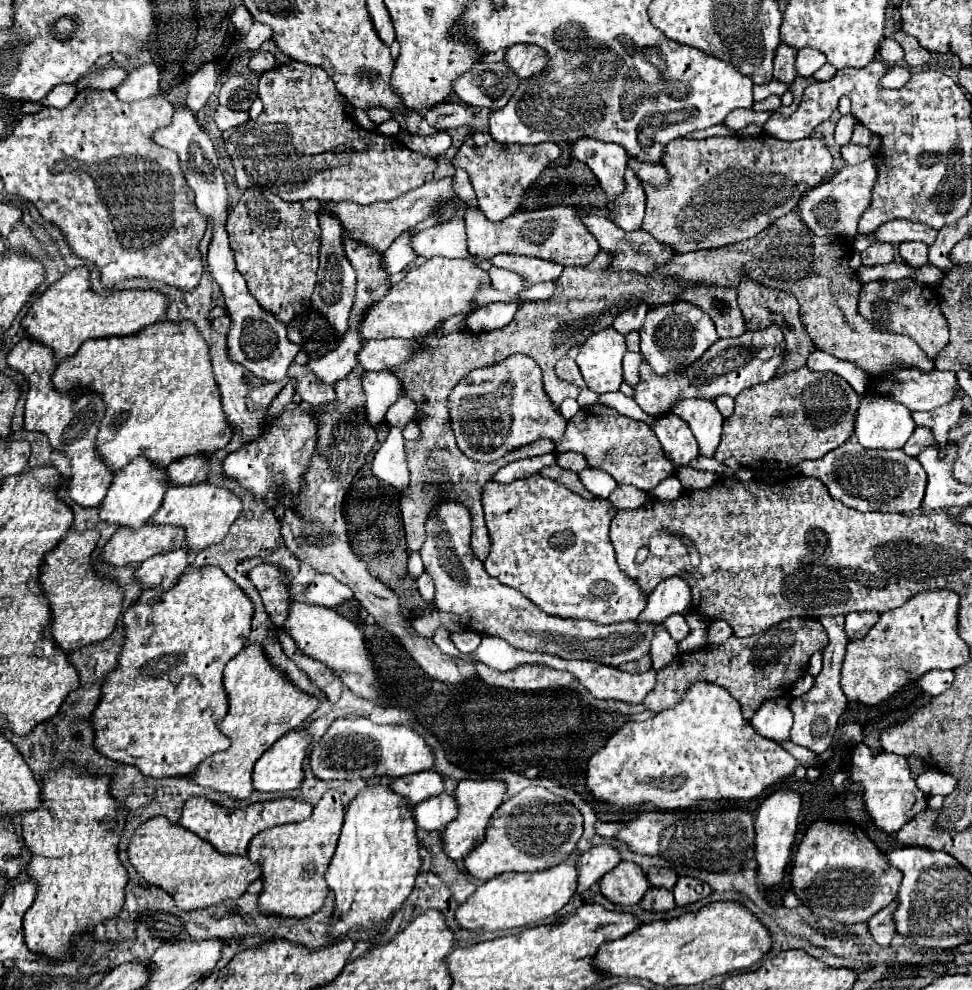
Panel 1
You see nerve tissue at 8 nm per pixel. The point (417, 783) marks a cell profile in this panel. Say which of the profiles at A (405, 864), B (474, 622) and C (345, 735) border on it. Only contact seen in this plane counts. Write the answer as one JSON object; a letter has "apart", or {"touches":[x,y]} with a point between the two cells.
{"A":{"touches":[400,794]},"B":"apart","C":{"touches":[413,773]}}

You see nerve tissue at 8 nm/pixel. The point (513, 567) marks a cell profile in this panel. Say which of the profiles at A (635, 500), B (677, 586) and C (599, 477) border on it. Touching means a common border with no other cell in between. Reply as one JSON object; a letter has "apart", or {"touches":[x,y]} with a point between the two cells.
{"A":{"touches":[611,504]},"B":{"touches":[644,606]},"C":{"touches":[600,497]}}

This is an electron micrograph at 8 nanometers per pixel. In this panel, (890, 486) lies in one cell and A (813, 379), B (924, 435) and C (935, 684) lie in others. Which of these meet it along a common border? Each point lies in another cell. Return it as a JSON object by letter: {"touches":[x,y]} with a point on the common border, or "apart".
{"A":{"touches":[826,452]},"B":{"touches":[908,454]},"C":"apart"}

